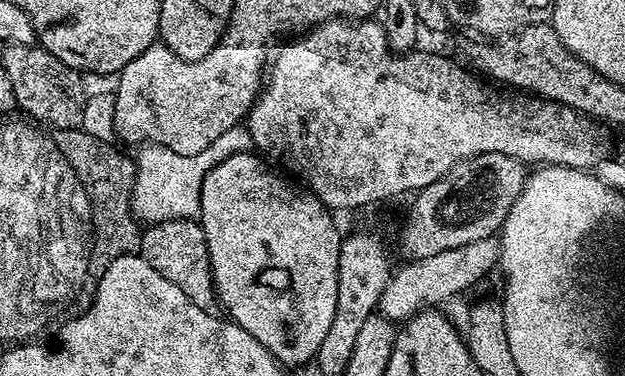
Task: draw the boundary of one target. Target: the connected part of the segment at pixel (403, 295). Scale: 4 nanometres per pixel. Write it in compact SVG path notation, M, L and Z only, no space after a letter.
M497 236L476 239L476 243L464 243L452 251L440 251L440 255L428 255L423 261L410 261L402 270L391 276L384 295L378 301L382 316L395 323L405 323L415 313L427 307L441 306L441 301L470 289L490 268L500 261L500 241Z

